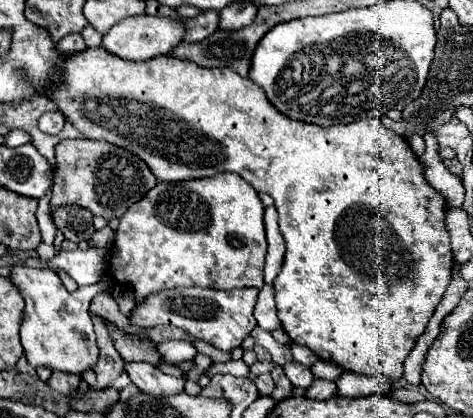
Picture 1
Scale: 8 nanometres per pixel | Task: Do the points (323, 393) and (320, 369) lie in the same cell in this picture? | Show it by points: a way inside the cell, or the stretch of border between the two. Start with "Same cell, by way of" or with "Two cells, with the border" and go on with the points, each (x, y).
Two cells, with the border (315, 379), (335, 381)

